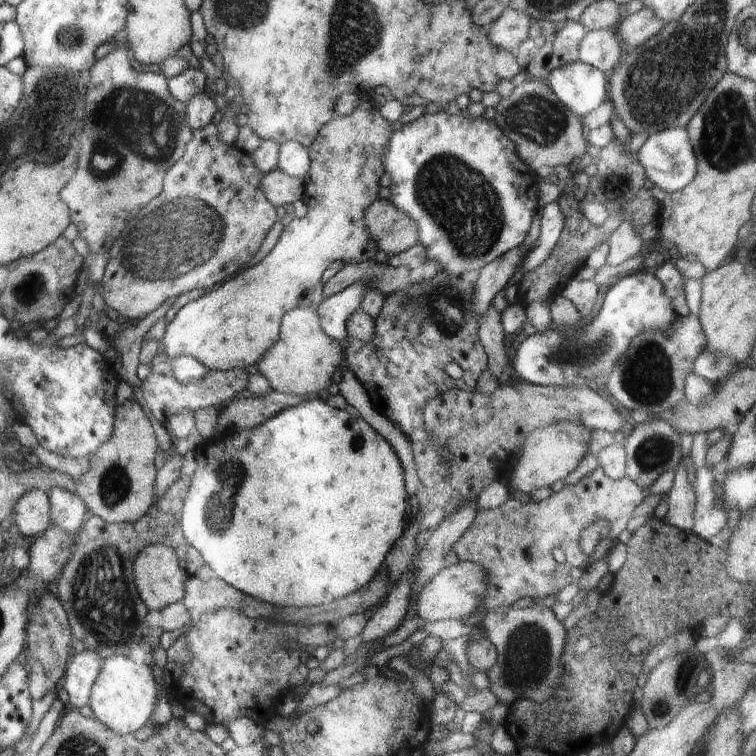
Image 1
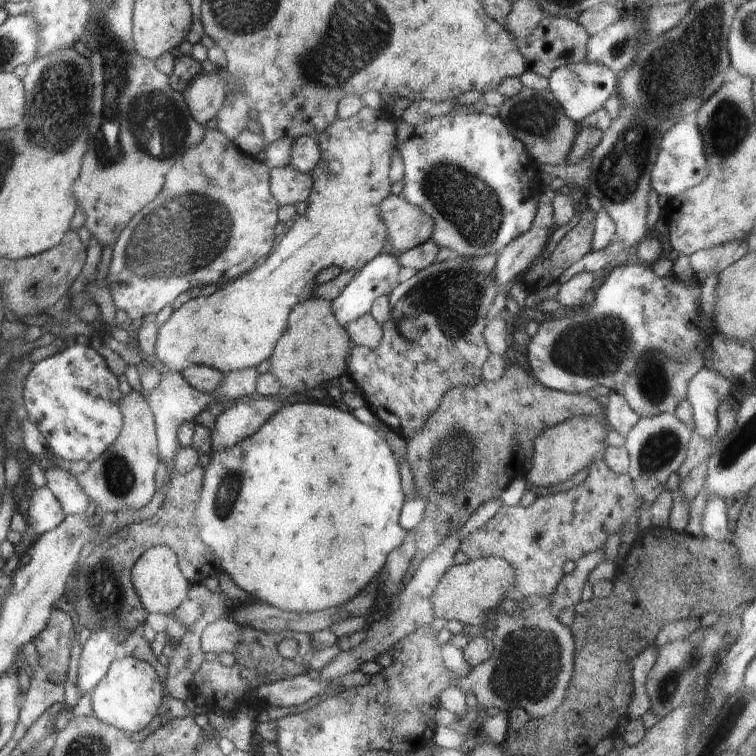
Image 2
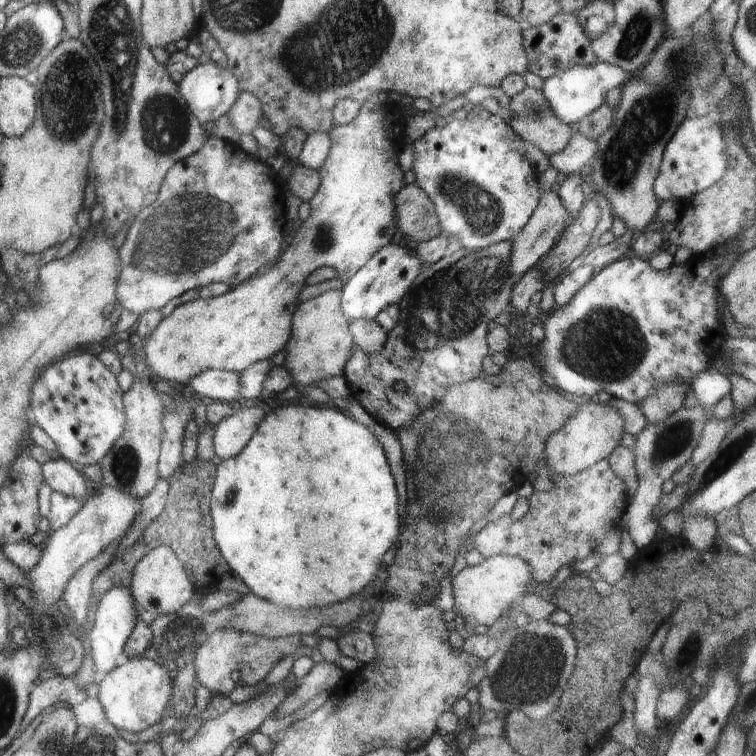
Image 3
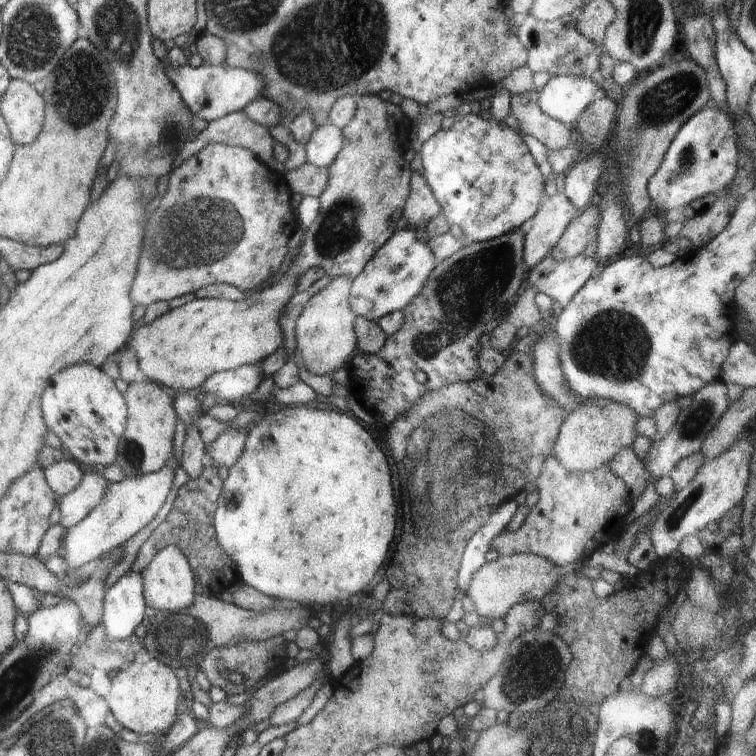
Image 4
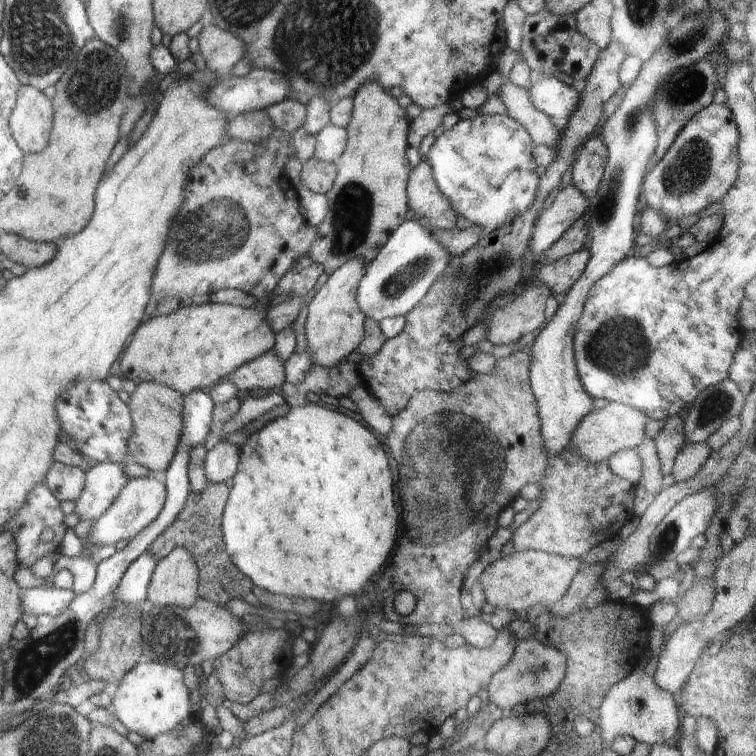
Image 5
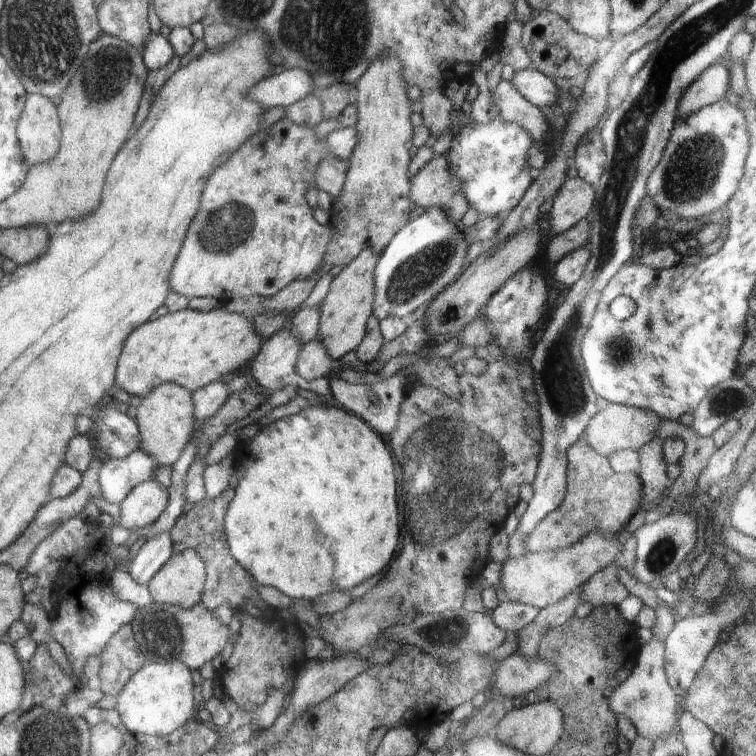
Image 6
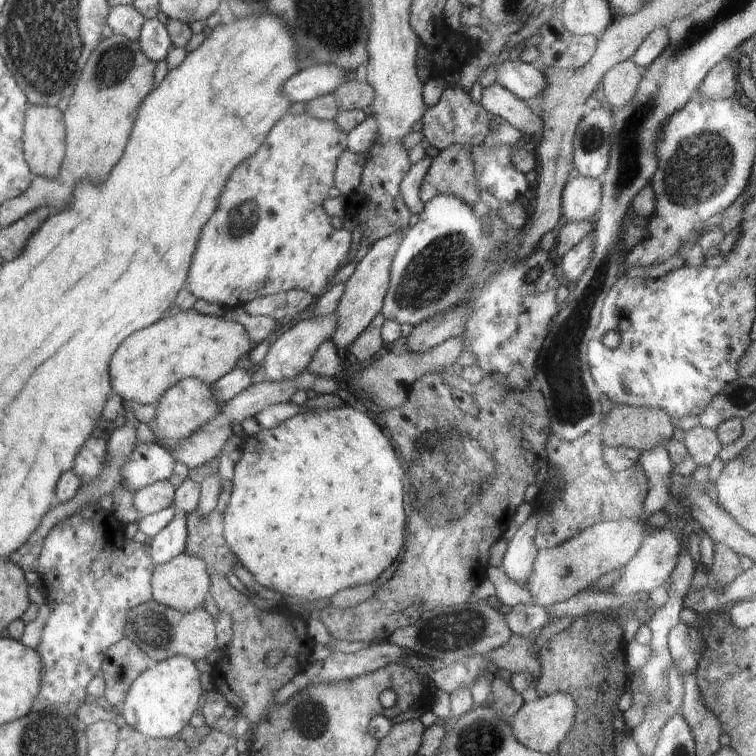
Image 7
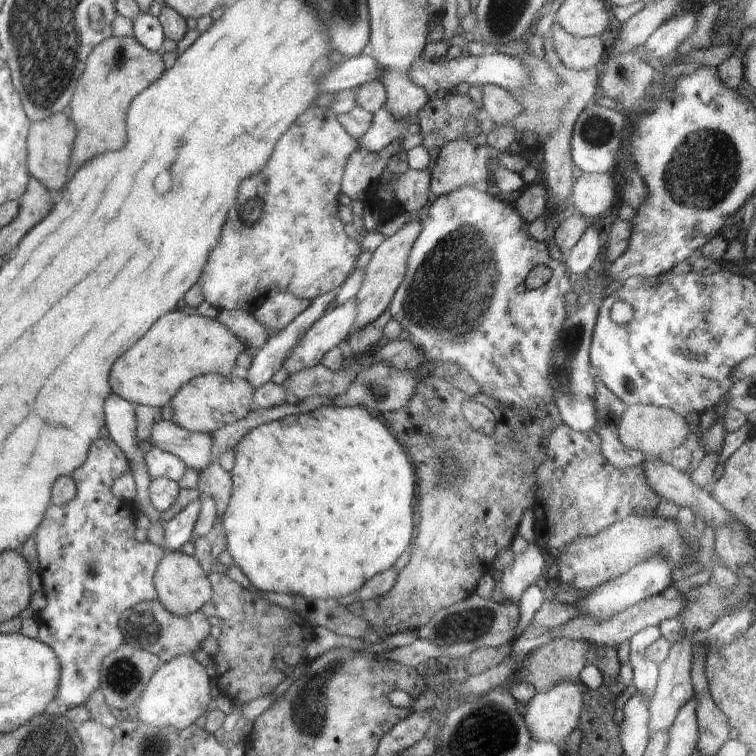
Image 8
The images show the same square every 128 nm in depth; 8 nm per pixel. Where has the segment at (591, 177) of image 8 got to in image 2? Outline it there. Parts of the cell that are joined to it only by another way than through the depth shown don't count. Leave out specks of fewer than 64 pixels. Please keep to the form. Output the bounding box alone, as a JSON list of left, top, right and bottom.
[493,186,558,287]

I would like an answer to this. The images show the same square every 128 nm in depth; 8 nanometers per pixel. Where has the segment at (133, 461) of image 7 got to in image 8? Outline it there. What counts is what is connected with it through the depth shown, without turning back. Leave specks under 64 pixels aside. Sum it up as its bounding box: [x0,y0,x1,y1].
[144,446,188,482]

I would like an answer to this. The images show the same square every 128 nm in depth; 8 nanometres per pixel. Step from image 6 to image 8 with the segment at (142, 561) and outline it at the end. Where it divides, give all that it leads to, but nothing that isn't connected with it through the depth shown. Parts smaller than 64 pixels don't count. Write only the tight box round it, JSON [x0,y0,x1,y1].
[163,497,202,553]

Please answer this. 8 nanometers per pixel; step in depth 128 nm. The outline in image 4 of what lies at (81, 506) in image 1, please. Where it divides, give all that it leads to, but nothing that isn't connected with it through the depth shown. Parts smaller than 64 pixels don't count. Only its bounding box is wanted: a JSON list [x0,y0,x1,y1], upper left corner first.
[43,457,84,497]

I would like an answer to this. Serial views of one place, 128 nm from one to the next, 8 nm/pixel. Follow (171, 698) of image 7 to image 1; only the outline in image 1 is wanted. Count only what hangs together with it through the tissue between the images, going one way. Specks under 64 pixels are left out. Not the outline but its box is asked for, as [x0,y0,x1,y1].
[89,656,161,735]

